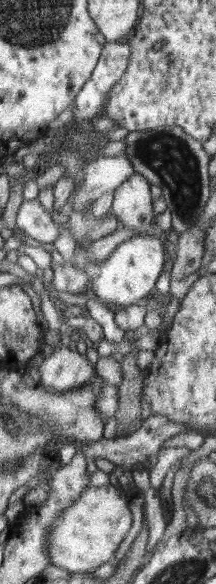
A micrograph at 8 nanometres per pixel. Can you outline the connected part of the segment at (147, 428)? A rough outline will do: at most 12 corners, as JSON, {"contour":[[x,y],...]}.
{"contour":[[147,415],[129,436],[102,437],[79,449],[133,469],[188,428]]}

